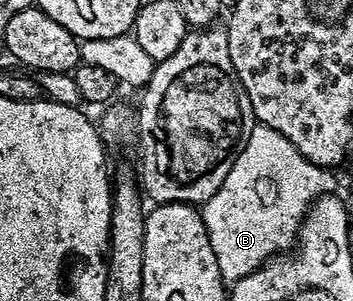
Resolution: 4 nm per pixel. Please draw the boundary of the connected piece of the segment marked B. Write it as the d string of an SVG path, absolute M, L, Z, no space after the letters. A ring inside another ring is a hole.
M263 127L252 128L250 135L244 138L234 167L230 167L230 175L226 175L222 187L218 187L215 195L202 205L206 231L210 235L210 247L214 247L214 259L218 259L218 271L222 271L224 282L241 281L244 276L252 273L254 267L263 265L265 261L291 250L297 244L297 234L304 214L312 208L312 202L317 197L329 192L324 184L324 173L323 168L305 159L292 146L290 139L278 135L278 131Z

